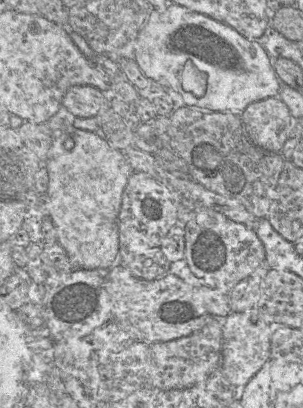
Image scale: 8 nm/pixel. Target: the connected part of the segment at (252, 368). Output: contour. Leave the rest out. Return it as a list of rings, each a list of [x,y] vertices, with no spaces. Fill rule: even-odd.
[[[256,308],[243,312],[230,312],[221,321],[223,323],[221,370],[234,387],[243,388],[270,358],[270,340],[274,326],[265,321]]]

